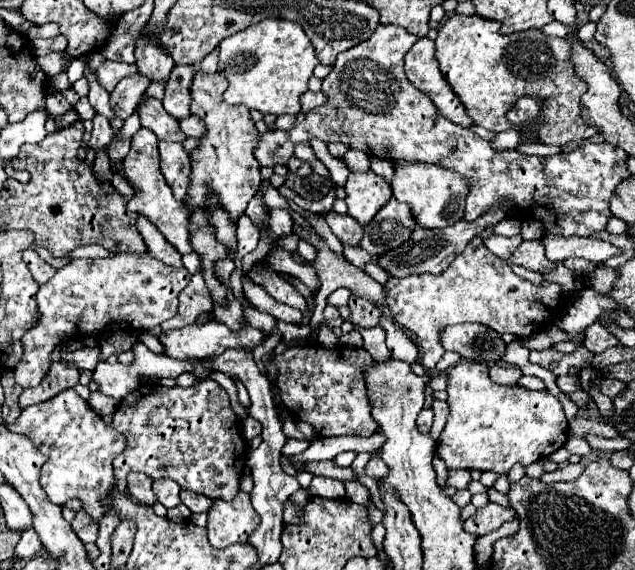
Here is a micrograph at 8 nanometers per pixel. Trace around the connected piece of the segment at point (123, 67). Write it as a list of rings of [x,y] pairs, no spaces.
[[[103,60],[103,64],[97,68],[97,78],[99,78],[99,84],[101,84],[107,92],[111,92],[121,78],[131,76],[131,74],[135,74],[135,72],[137,72],[137,66],[135,66],[135,64]]]

